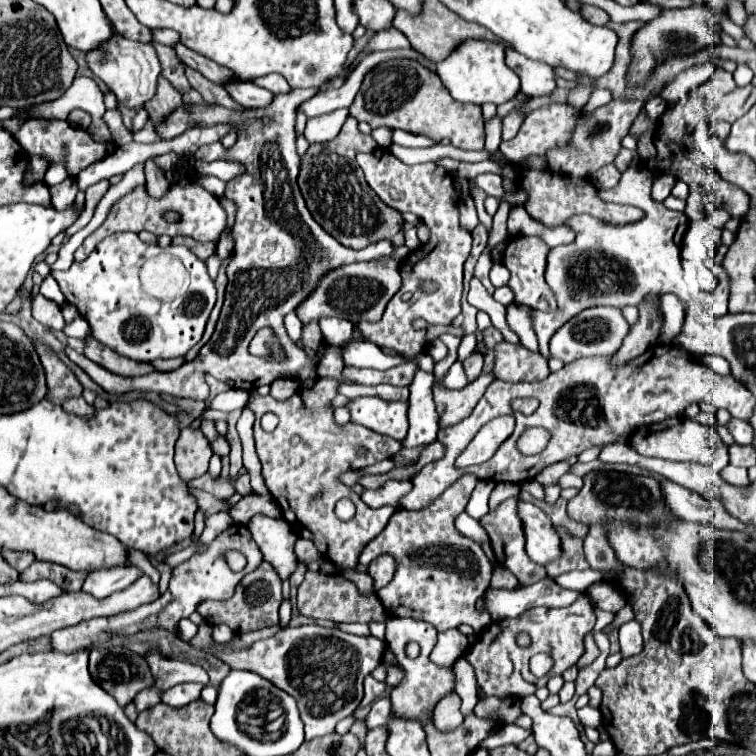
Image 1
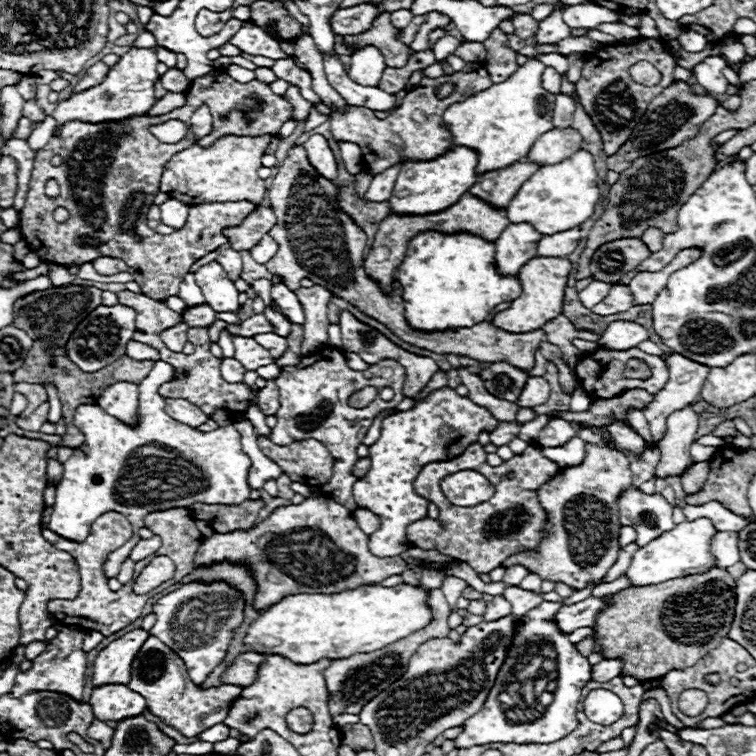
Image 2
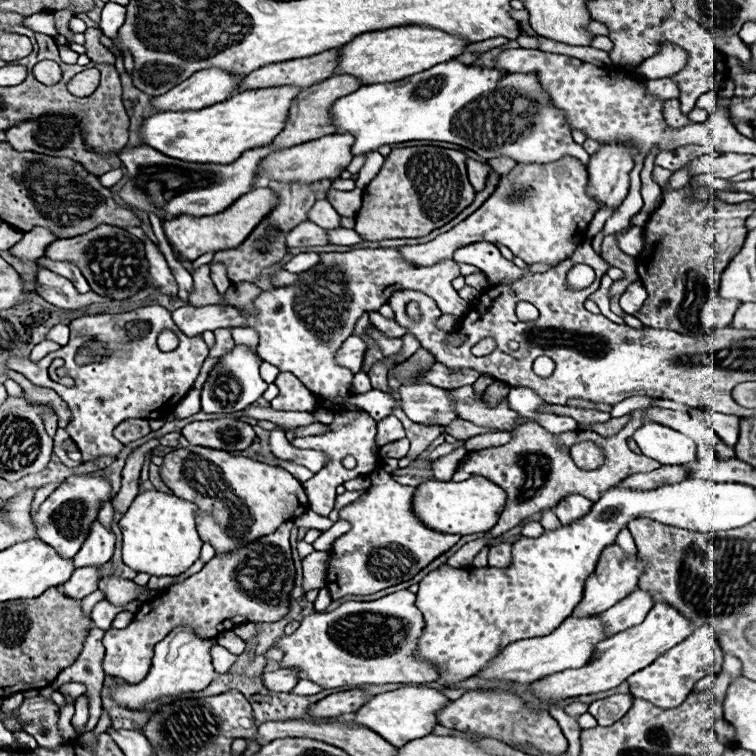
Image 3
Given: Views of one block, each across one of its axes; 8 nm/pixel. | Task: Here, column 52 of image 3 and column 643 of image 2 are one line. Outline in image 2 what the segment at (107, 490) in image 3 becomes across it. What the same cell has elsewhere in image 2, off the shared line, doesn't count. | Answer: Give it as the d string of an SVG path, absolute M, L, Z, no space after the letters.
M636 486L622 490L616 500L622 526L634 526L636 544L642 548L652 538L672 530L672 506L662 494L644 494Z

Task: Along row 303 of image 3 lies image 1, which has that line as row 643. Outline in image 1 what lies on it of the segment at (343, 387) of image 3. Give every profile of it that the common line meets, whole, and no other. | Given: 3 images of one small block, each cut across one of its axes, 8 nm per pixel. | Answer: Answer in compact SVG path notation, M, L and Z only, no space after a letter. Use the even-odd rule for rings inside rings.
M298 626L282 628L272 638L252 644L248 650L216 652L220 660L236 670L252 670L296 698L304 722L306 740L332 734L336 724L354 714L364 688L364 678L382 662L386 642L376 636L354 636L336 628ZM448 630L438 634L438 642L430 652L430 660L440 666L440 668L450 668L454 660L466 650L468 642L466 636L460 634L458 630Z

